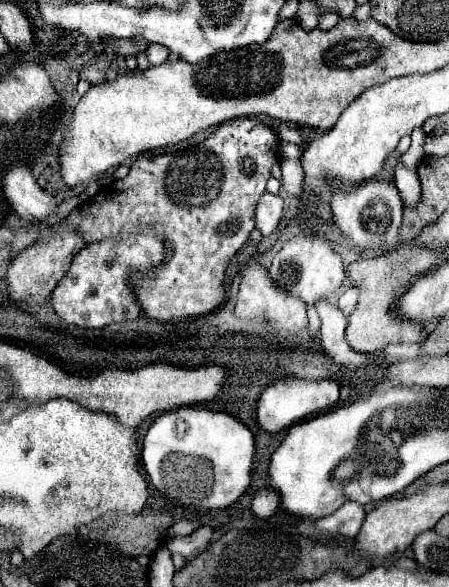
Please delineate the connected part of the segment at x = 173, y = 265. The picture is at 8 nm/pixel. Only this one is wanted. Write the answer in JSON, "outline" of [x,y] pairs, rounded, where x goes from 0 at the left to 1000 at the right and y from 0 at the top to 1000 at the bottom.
{"outline":[[[568,199],[501,206],[461,237],[421,247],[408,257],[310,267],[278,305],[234,315],[212,336],[171,356],[180,370],[176,394],[185,407],[203,414],[238,404],[287,400],[301,387],[336,380],[363,404],[367,417],[381,421],[381,434],[341,462],[287,472],[287,489],[296,492],[318,533],[359,550],[394,550],[403,543],[465,537],[501,516],[501,458],[568,390],[568,353],[590,329],[590,312],[604,302],[604,281],[621,271],[617,257],[612,223],[577,210]]]}

